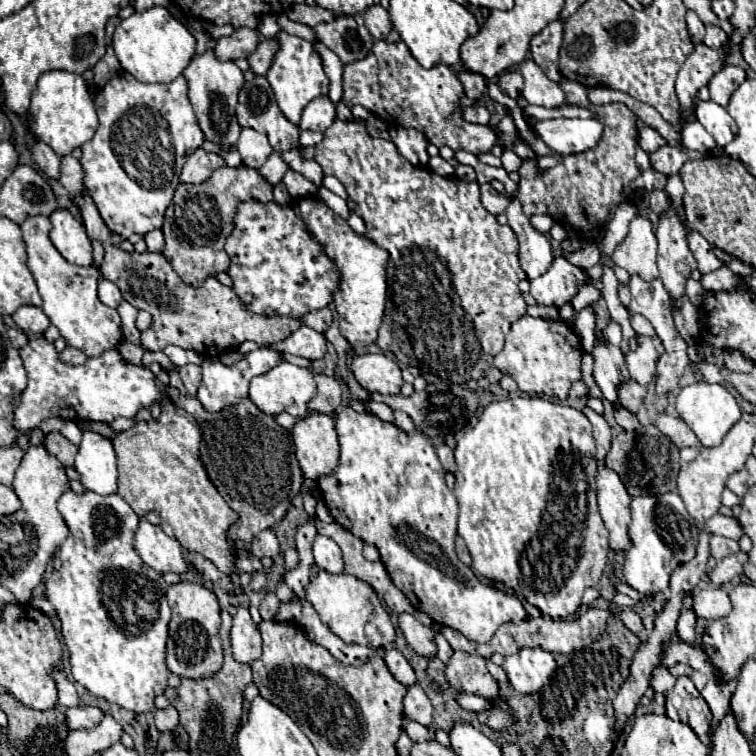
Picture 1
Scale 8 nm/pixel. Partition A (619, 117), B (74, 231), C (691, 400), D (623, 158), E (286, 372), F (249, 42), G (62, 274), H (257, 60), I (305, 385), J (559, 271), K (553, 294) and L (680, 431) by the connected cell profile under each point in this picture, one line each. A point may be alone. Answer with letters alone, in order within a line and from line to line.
A D
B
C
E I
F
G
H
J K
L

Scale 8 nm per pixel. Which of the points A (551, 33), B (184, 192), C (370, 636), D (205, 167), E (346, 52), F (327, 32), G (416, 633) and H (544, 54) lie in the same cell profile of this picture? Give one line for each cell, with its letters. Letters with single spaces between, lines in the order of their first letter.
A H
B
C
D
E F
G

